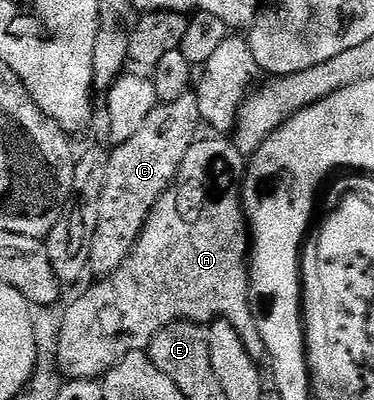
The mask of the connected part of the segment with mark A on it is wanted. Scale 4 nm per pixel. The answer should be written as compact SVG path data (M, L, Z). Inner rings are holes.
M197 139L196 143L190 146L190 150L186 150L186 158L182 158L182 166L178 170L176 181L164 191L162 198L158 198L156 209L151 212L148 220L144 223L142 234L136 240L135 246L132 247L132 253L126 258L126 262L122 262L122 266L118 266L118 270L114 270L109 276L97 279L95 281L96 285L93 288L86 289L72 305L68 304L65 307L65 321L62 325L62 334L58 341L57 366L69 381L96 380L103 377L104 373L109 372L119 360L126 358L126 354L147 350L154 338L154 334L158 334L166 326L181 322L191 322L201 326L207 326L213 320L230 322L230 326L234 326L234 330L238 330L238 338L242 338L246 350L250 350L253 358L257 362L265 359L264 343L262 342L262 334L258 330L254 301L252 299L250 229L248 218L244 215L244 194L242 189L244 186L244 173L246 171L246 157L237 150L235 143L231 139L212 139L216 140Z

